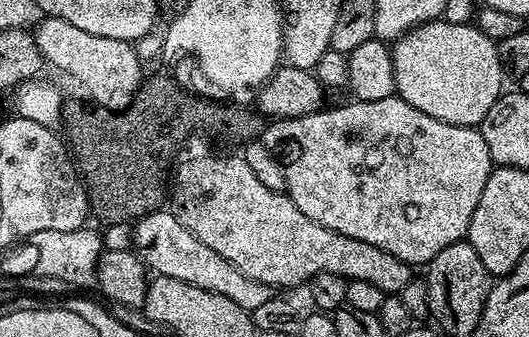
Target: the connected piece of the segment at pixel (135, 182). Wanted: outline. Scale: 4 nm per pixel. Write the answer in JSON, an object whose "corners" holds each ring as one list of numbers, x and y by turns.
{"corners":[[160,75,147,76,126,109,105,109,99,105,87,103,85,100,82,101,67,100,63,104,61,128,66,129,65,144,68,146,68,152,78,170,78,175,82,178,82,186,86,188,86,204,89,212,93,216,95,213,107,226,133,223,144,215,159,212,159,209,167,204,168,184,163,180,167,154,174,149,175,140,183,137,192,125,218,121,223,127,231,127,231,133,239,142,249,143,259,140,262,130,268,124,267,118,250,107,236,111,237,108,231,104,217,105,212,99,206,97,200,101,194,101,184,93,179,93,171,83,162,80]]}

